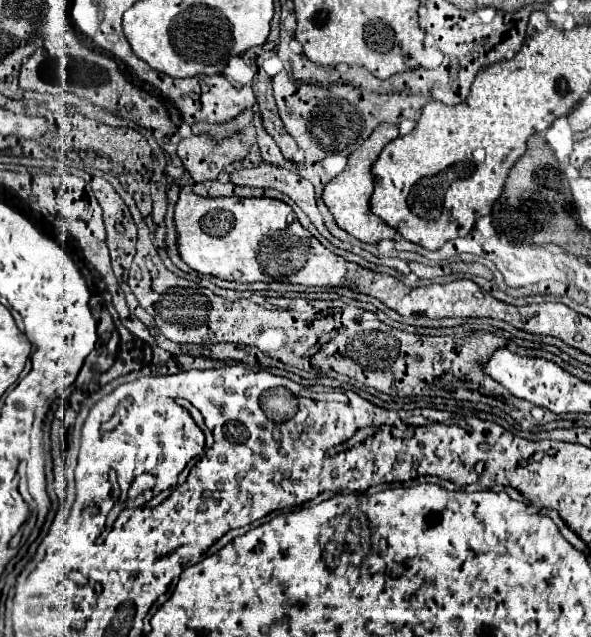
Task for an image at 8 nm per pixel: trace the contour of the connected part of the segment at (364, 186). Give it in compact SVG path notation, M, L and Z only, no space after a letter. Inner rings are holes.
M392 123L378 125L374 129L374 133L354 153L350 153L346 169L338 177L334 177L322 193L322 201L328 205L336 223L344 231L358 237L364 243L380 243L382 239L392 239L396 235L396 229L392 229L390 225L380 221L380 217L376 217L370 211L370 197L372 197L372 191L374 191L374 177L372 177L370 169L372 169L374 161L378 159L378 153L384 149L384 145L390 143L392 139L396 139L396 137L398 137L398 127L396 125L392 125Z

